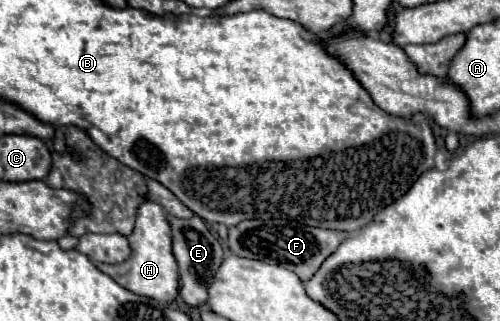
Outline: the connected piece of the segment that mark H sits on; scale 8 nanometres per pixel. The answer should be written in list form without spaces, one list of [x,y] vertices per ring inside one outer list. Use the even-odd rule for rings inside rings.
[[[146,200],[138,206],[136,228],[128,236],[128,242],[132,246],[132,256],[126,262],[122,264],[98,262],[96,266],[112,280],[116,280],[120,286],[136,294],[162,300],[162,302],[172,302],[178,292],[178,262],[172,254],[172,228],[168,226],[168,216],[160,204]],[[118,276],[128,276],[128,278],[118,278]]]

